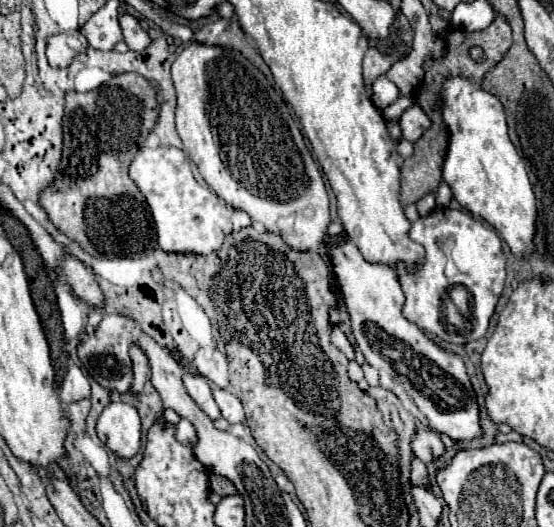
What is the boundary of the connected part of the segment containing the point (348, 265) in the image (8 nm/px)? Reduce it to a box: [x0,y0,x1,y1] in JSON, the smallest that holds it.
[329,235,479,441]

